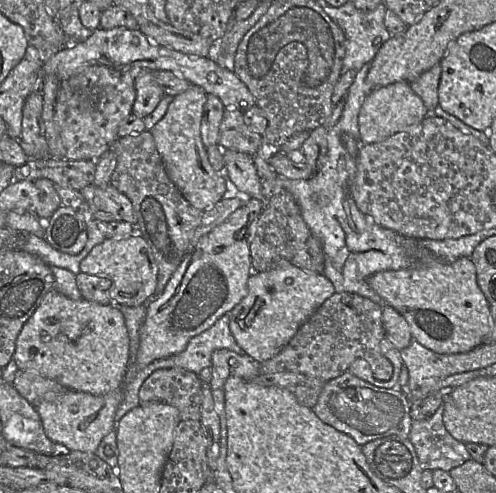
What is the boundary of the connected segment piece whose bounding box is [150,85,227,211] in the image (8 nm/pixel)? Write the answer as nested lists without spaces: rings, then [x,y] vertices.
[[[197,85],[174,96],[163,118],[150,130],[169,179],[196,209],[205,211],[227,192],[226,177],[213,169],[201,135],[207,93]]]

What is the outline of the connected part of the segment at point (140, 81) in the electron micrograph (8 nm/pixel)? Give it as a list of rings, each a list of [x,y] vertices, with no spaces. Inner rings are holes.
[[[149,69],[135,73],[135,90],[132,114],[142,119],[153,112],[165,95],[154,78],[154,71]]]

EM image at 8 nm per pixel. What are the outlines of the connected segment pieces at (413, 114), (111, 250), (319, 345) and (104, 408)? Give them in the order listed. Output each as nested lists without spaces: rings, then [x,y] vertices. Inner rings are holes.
[[[397,82],[381,88],[378,88],[368,94],[360,109],[358,116],[358,127],[360,132],[361,144],[374,144],[382,142],[396,133],[412,130],[426,116],[432,116],[426,109],[423,101],[418,97],[410,87],[410,83]]]
[[[137,232],[122,238],[106,238],[81,261],[80,270],[109,279],[111,286],[107,292],[111,303],[117,306],[146,305],[156,295],[158,266],[146,240]]]
[[[335,292],[299,328],[294,337],[276,356],[261,363],[261,374],[297,372],[322,381],[328,381],[347,372],[355,359],[362,358],[369,363],[375,379],[387,381],[393,374],[393,366],[380,351],[380,341],[384,337],[382,308],[379,304],[355,293]]]
[[[115,389],[104,395],[93,395],[86,392],[68,390],[60,397],[51,401],[41,402],[34,406],[38,412],[47,437],[57,446],[64,446],[69,451],[95,453],[101,440],[114,429],[115,413],[123,399],[122,390]]]

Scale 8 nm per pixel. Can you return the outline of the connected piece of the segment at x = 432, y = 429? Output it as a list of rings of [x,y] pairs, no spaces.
[[[444,404],[427,420],[412,421],[408,439],[423,470],[444,470],[472,459],[464,443],[453,438],[443,424]]]

